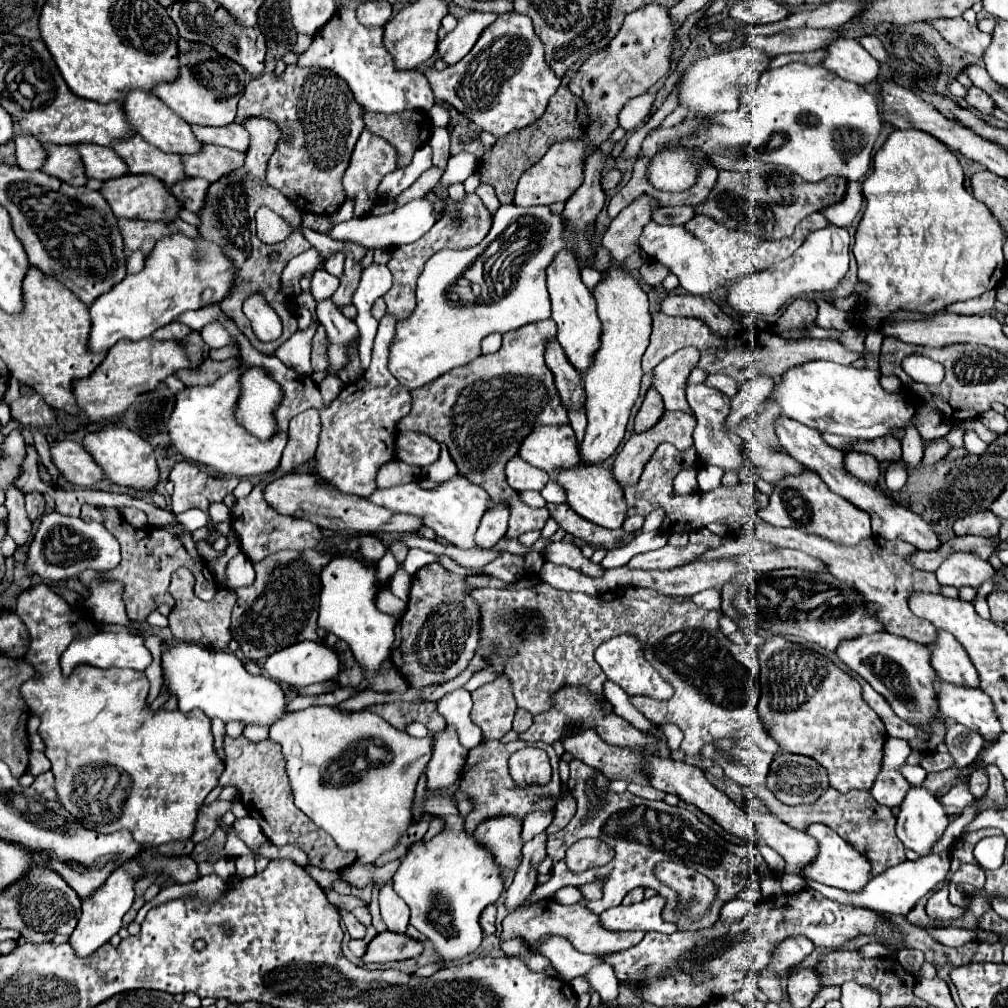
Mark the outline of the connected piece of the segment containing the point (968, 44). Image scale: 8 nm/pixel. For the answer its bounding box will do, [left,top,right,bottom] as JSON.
[932,17,992,59]

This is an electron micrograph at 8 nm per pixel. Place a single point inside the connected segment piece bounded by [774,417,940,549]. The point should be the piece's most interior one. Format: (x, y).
(890, 521)

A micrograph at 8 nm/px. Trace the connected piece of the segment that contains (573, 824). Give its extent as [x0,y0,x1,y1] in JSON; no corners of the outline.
[526,759,770,931]

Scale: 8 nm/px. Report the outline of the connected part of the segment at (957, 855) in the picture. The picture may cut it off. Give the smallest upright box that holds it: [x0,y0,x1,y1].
[944,829,1002,883]

